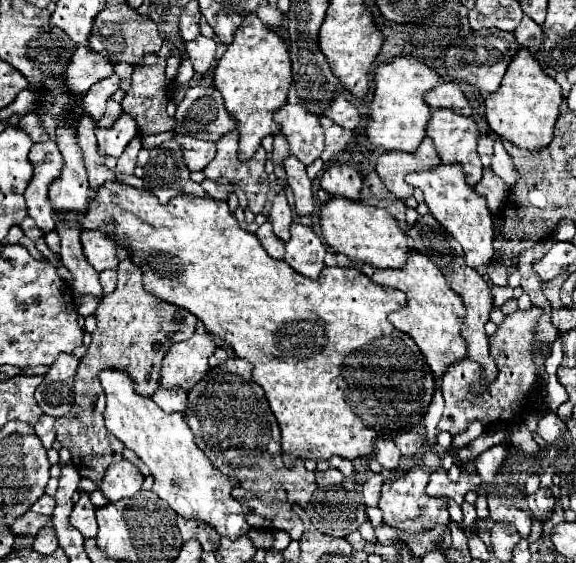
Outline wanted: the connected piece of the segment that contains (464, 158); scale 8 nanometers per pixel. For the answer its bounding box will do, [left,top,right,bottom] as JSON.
[427,108,483,186]

